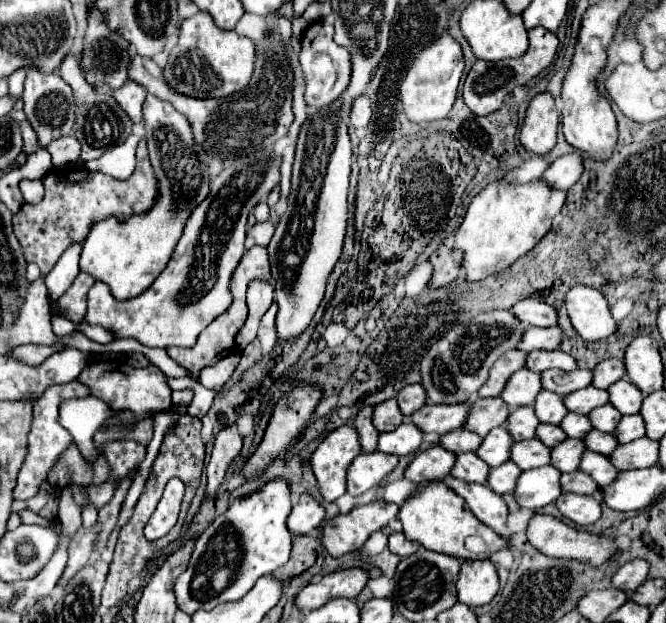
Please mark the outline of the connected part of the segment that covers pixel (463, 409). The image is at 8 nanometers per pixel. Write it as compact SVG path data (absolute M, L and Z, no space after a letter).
M427 403L411 415L411 421L423 433L443 435L443 433L449 433L453 429L463 427L467 413L469 413L469 403L459 403L459 405L433 405L433 403Z

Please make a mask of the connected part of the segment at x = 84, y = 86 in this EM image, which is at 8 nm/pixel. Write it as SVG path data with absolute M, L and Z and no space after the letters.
M71 55L65 57L65 61L61 63L61 71L59 75L63 77L63 81L67 85L73 87L73 91L81 93L81 95L89 95L93 93L93 87L85 81L85 75L83 75L83 69L79 67L79 59L73 59Z

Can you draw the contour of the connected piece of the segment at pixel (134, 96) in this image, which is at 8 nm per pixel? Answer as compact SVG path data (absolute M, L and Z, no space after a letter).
M127 81L123 87L119 87L117 91L113 91L113 97L115 101L121 105L121 109L129 115L129 119L133 123L141 123L143 121L143 113L141 113L141 107L143 107L143 101L145 101L145 95L147 95L147 89L137 85L135 81Z

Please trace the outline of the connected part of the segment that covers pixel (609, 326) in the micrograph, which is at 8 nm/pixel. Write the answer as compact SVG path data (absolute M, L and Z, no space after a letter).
M571 287L565 295L565 307L575 331L585 341L601 341L617 331L617 323L611 317L607 299L593 287Z

